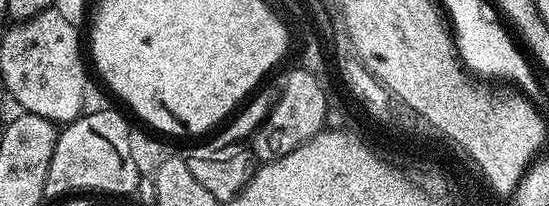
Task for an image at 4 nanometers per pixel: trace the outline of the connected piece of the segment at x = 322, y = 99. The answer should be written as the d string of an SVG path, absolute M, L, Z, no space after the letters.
M301 67L295 69L284 83L282 82L280 98L250 138L250 150L257 162L271 163L282 159L325 128L327 109L330 106L330 100L324 94L326 86L318 83L318 79L306 69Z

